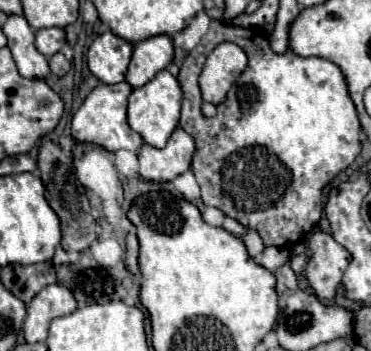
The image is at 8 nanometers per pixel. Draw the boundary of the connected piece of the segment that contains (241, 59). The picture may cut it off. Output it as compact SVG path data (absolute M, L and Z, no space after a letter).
M219 43L207 57L205 67L199 77L199 87L203 101L221 103L233 81L243 73L247 65L247 55L235 43Z

